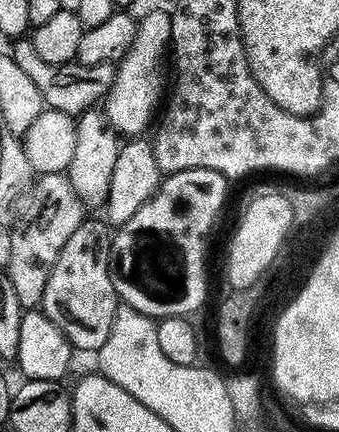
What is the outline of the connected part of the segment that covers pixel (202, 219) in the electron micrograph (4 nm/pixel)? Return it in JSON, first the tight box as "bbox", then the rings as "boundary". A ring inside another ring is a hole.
{"bbox":[109,170,230,318],"boundary":[[[183,170],[168,173],[155,195],[127,223],[112,233],[109,246],[109,269],[113,272],[113,285],[118,301],[126,308],[139,310],[144,316],[164,318],[188,317],[189,312],[205,304],[205,239],[217,220],[217,211],[225,204],[230,177],[219,170]]]}

